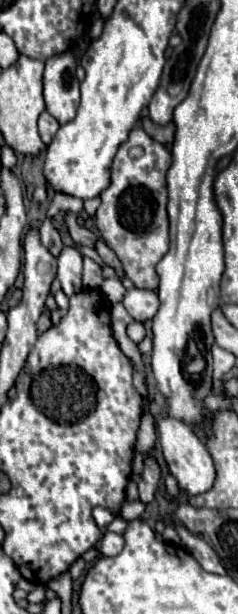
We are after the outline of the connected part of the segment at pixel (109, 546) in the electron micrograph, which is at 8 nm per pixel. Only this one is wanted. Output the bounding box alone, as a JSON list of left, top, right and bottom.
[100,531,124,556]

